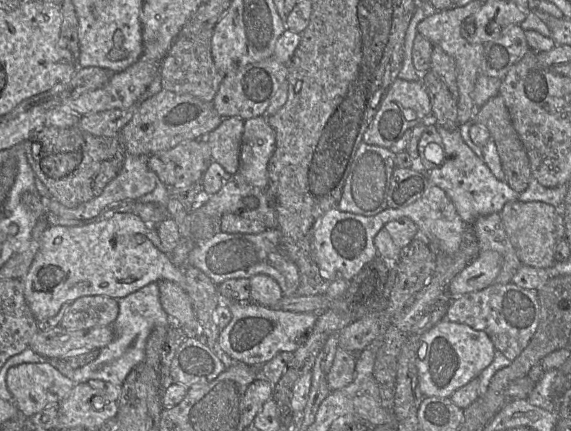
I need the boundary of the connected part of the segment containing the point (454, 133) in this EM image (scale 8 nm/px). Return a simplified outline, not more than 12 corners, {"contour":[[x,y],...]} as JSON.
{"contour":[[437,125],[443,163],[428,171],[461,219],[500,213],[519,193],[458,129]]}

